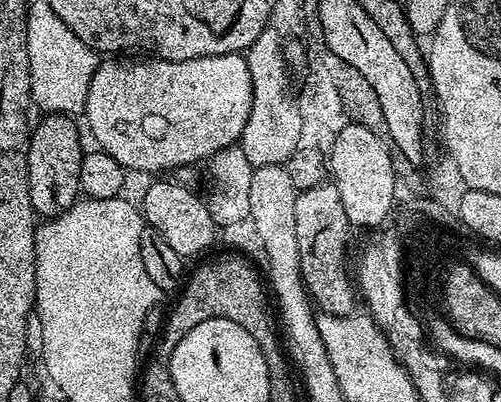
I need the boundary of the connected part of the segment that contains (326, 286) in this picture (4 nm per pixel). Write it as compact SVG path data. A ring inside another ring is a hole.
M325 181L321 185L317 185L313 189L305 189L298 192L295 196L295 216L297 224L297 249L301 257L301 273L303 274L303 285L307 289L308 295L313 300L314 306L325 315L349 315L356 310L355 299L357 303L357 284L353 278L352 272L349 270L349 259L347 263L347 238L353 234L351 223L345 217L345 205L341 205L341 193L337 193L334 182Z

